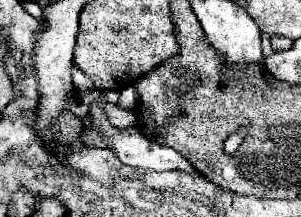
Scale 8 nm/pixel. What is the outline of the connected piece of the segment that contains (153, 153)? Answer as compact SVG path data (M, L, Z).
M98 102L92 104L90 116L94 118L96 126L100 126L100 130L110 138L112 152L116 152L116 156L126 166L164 172L164 170L178 170L178 162L186 162L186 158L182 158L176 150L154 144L144 134L140 134L138 128L120 130L120 128L110 126Z

